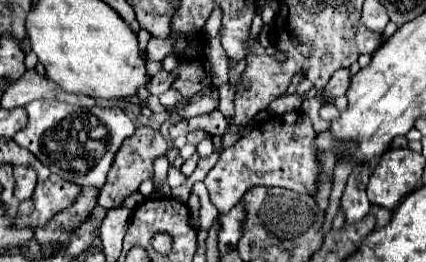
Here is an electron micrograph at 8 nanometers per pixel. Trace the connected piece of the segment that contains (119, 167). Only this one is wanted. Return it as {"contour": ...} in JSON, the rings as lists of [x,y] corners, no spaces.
{"contour":[[[139,126],[115,154],[113,166],[107,174],[105,188],[121,188],[121,202],[125,196],[139,190],[143,180],[153,178],[153,162],[169,150],[167,140],[151,126]]]}

